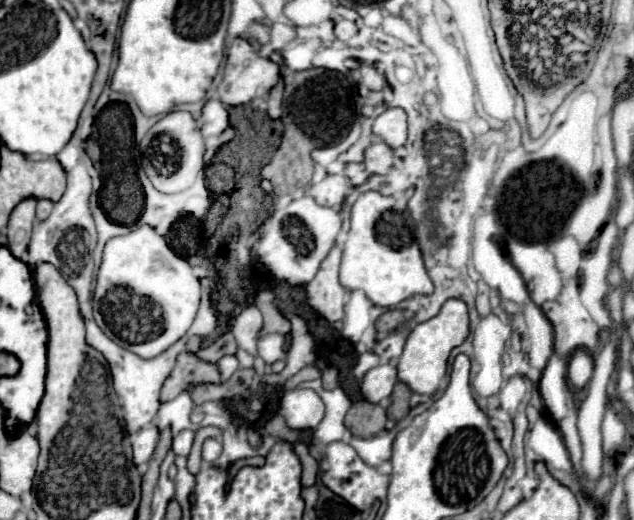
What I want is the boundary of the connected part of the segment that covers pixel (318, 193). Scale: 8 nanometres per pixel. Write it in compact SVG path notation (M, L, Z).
M327 176L323 182L311 186L307 190L307 194L311 194L317 204L323 206L339 206L345 200L349 186L347 186L347 178L345 176Z

